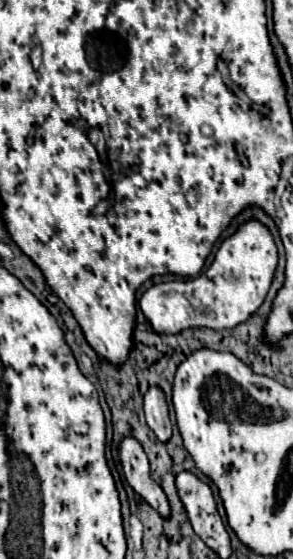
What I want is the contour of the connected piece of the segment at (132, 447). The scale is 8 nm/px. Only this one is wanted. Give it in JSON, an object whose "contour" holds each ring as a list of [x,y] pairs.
{"contour":[[[125,437],[119,447],[119,457],[123,465],[123,473],[127,483],[163,517],[171,517],[171,507],[167,501],[167,495],[163,489],[151,479],[149,475],[149,463],[145,453],[141,451],[141,445],[133,437]]]}

